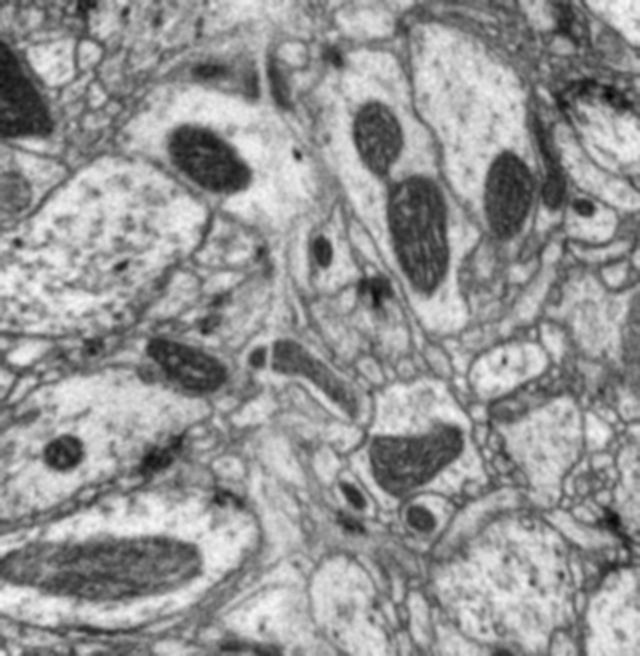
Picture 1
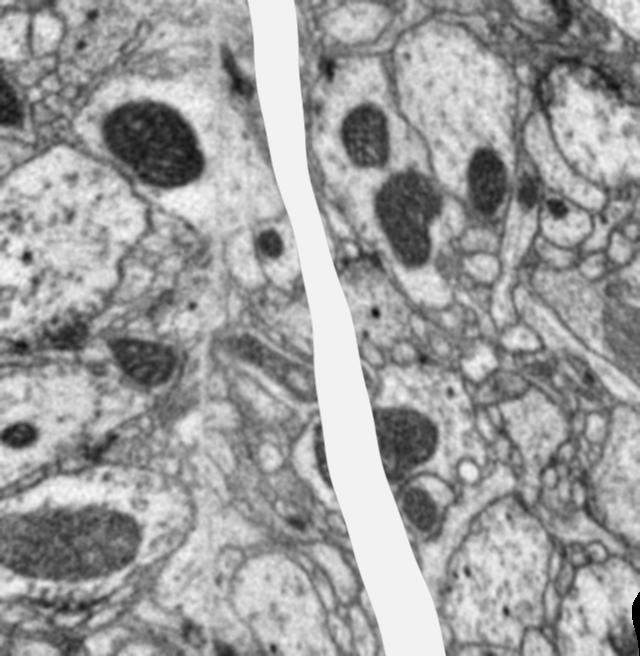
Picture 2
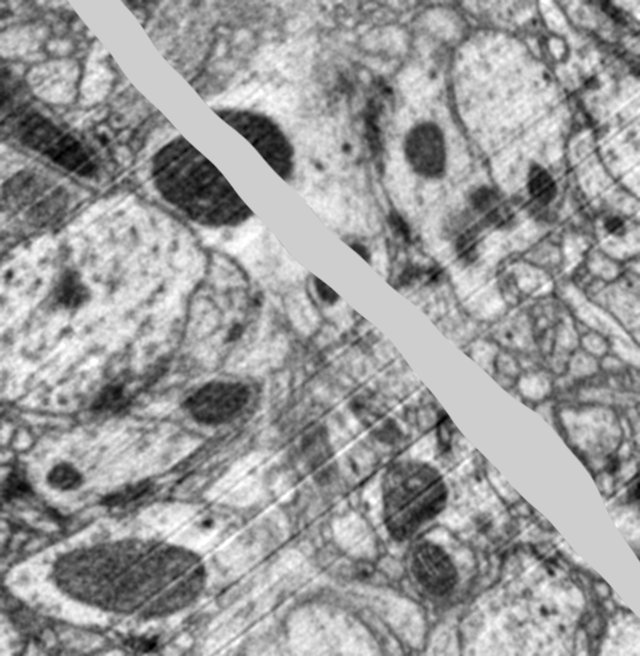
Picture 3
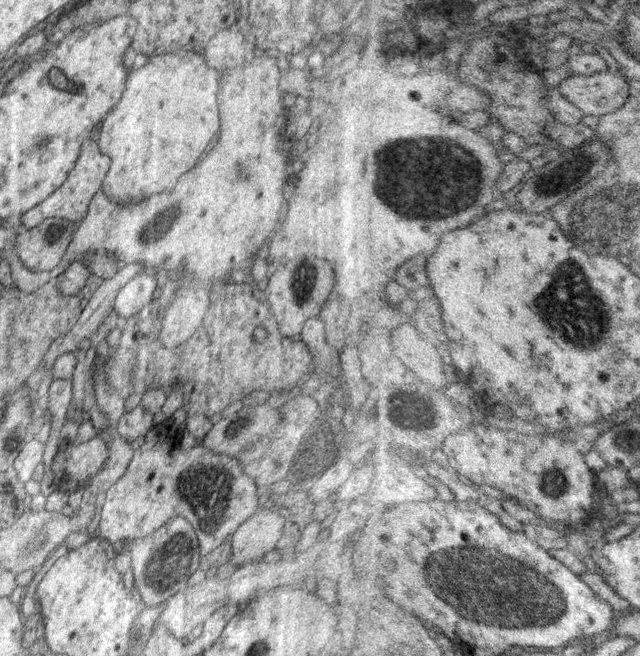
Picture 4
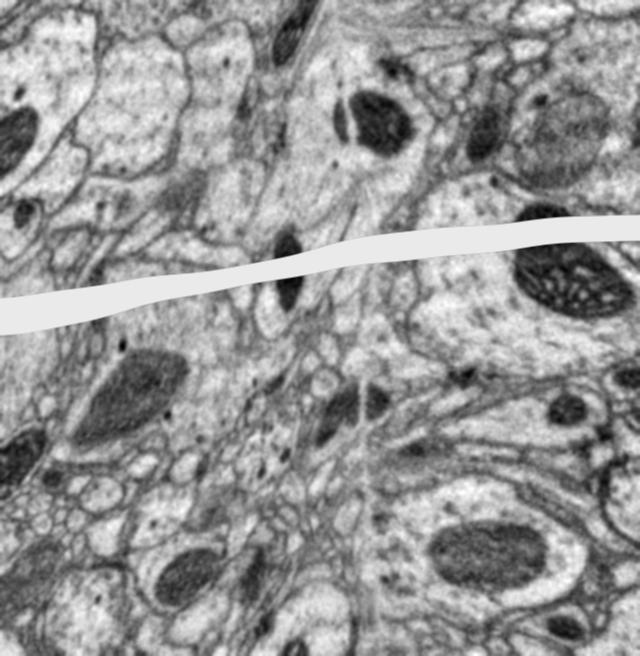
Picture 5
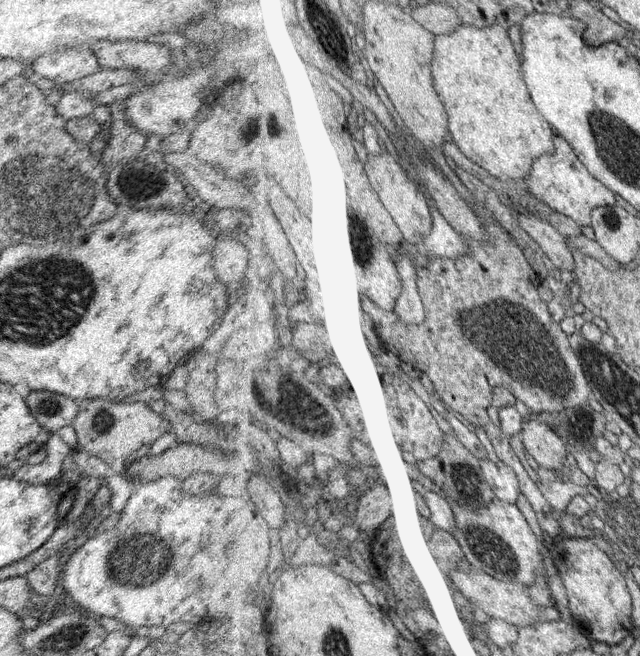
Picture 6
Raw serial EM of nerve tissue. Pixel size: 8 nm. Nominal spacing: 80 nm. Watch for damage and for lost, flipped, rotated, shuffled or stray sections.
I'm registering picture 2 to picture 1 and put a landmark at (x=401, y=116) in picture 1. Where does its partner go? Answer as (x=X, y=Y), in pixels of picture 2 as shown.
(x=379, y=118)

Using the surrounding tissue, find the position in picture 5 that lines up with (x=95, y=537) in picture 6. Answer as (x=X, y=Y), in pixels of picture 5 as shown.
(x=544, y=523)

